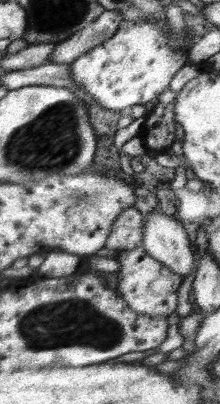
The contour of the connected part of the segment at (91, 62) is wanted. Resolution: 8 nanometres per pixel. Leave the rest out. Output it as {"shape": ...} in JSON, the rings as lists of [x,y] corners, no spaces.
{"shape":[[[138,20],[121,22],[120,28],[102,44],[90,48],[69,64],[69,75],[74,77],[78,88],[86,90],[94,101],[104,108],[117,110],[144,104],[157,98],[176,73],[188,63],[184,52],[172,51],[162,34],[162,20]]]}

